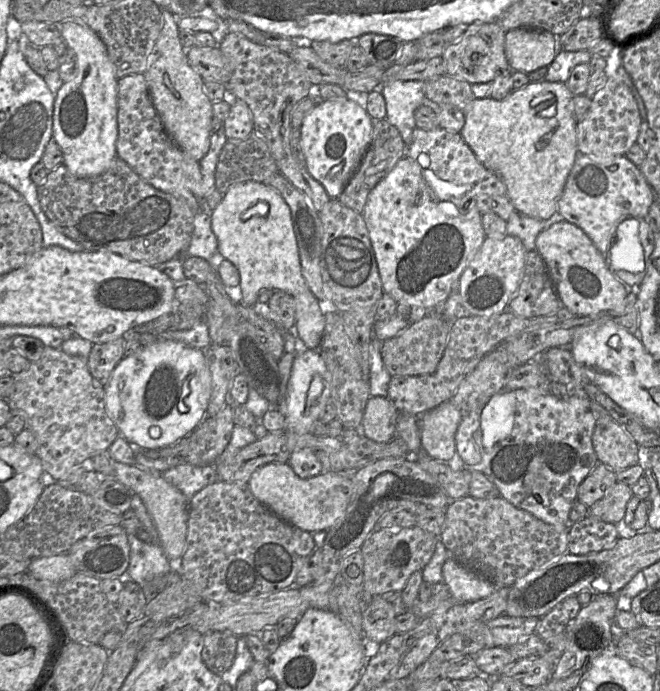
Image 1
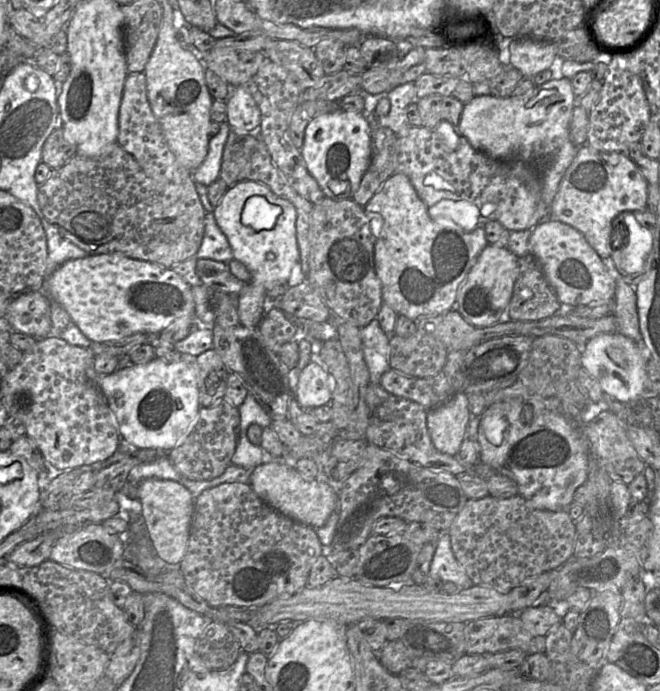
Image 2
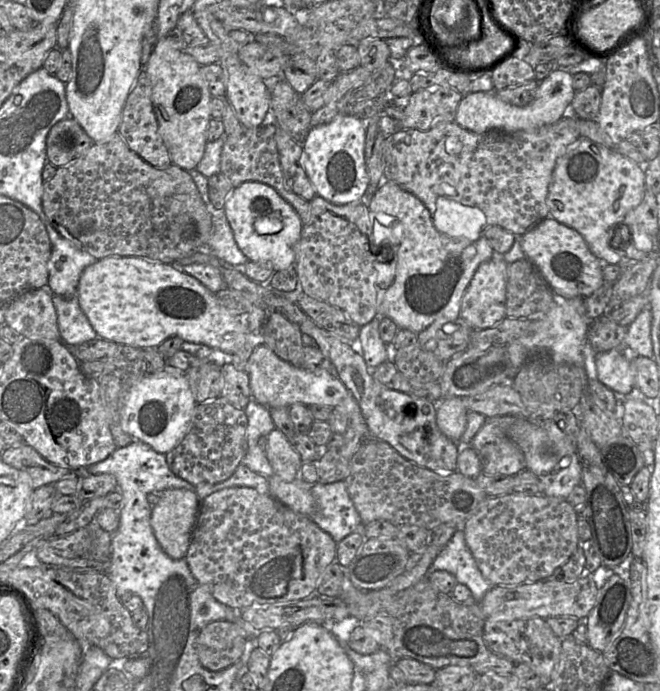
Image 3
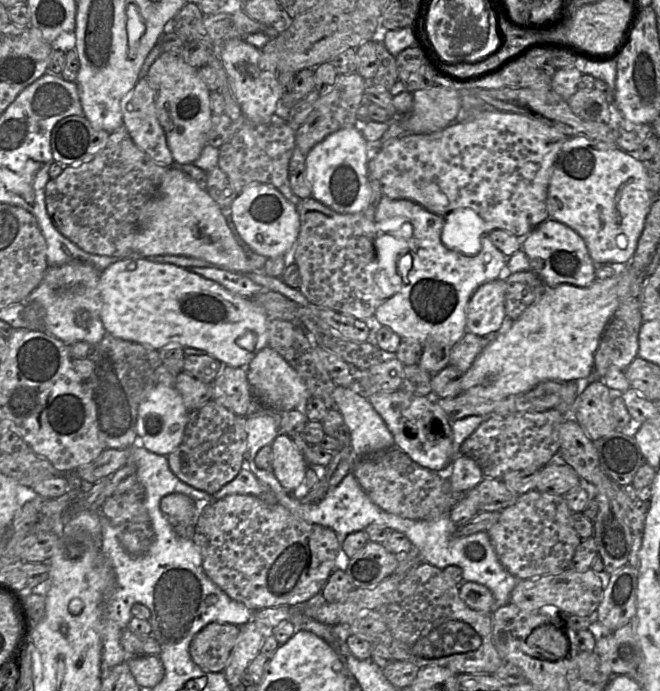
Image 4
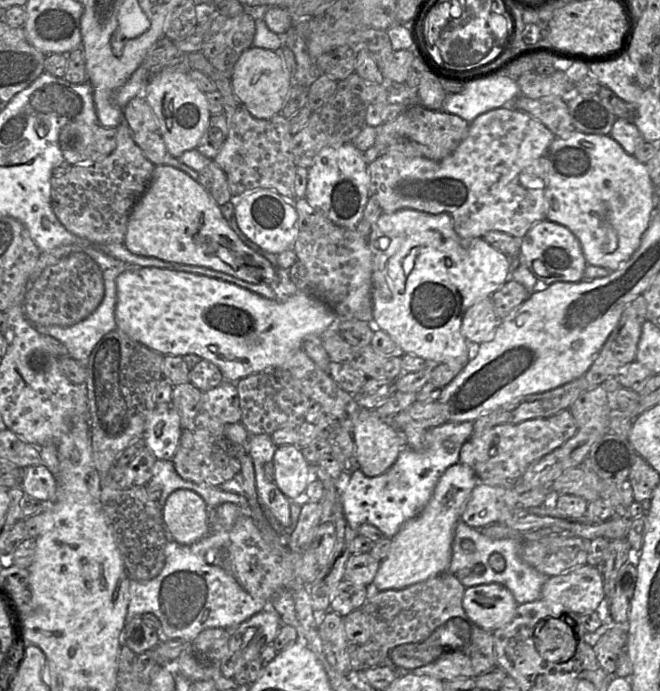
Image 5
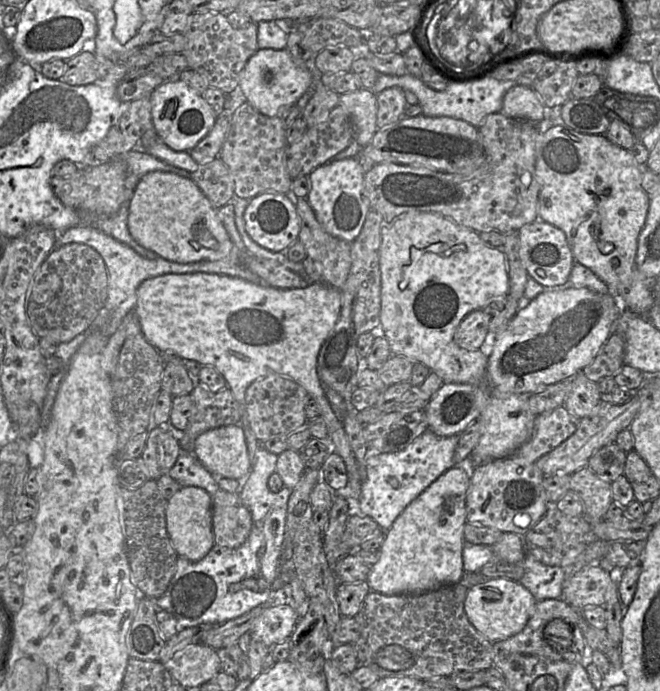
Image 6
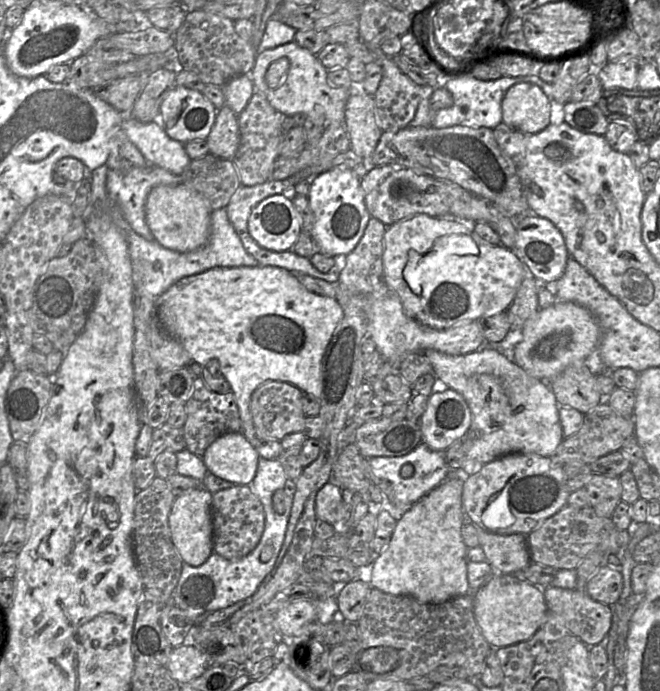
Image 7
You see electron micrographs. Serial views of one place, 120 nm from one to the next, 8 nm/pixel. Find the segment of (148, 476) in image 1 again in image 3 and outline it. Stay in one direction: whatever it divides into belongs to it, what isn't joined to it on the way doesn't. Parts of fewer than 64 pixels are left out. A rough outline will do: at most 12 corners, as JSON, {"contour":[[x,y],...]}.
{"contour":[[159,492],[150,523],[170,558],[185,558],[200,500]]}

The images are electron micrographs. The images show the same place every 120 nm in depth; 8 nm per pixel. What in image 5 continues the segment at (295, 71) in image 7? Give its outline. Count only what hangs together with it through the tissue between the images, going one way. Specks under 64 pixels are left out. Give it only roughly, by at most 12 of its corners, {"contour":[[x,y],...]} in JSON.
{"contour":[[252,46],[231,83],[252,116],[280,113],[293,86],[278,51]]}

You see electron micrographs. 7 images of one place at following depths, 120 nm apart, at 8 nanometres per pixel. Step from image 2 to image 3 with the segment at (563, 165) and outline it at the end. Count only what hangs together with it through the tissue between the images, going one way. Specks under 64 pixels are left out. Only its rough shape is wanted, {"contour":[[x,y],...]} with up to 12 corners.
{"contour":[[554,69],[530,104],[470,92],[454,122],[476,134],[532,131],[568,114],[573,75]]}

